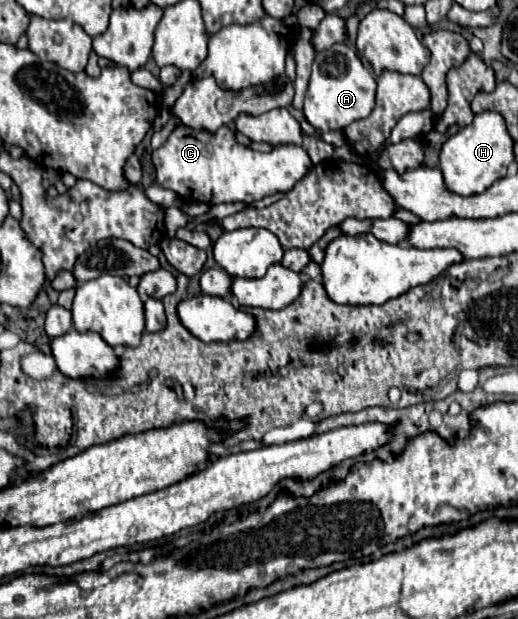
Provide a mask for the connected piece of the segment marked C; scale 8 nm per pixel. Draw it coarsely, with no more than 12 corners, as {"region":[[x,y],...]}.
{"region":[[177,126],[157,184],[187,202],[255,202],[311,168],[295,144],[255,152],[229,126]]}

